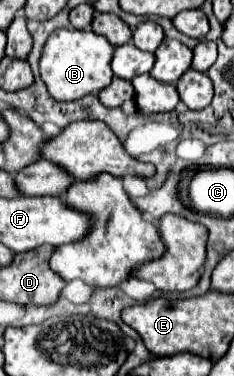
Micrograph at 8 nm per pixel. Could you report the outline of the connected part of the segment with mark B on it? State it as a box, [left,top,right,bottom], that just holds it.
[40,29,114,101]

